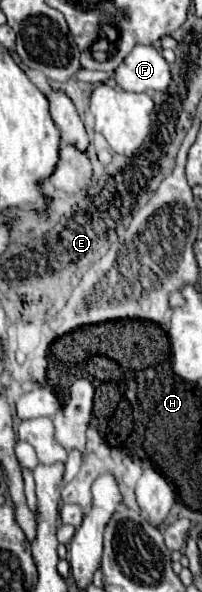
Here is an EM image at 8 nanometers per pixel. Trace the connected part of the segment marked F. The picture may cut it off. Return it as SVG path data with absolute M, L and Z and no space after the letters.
M136 45L116 69L116 83L124 91L166 91L172 83L170 65L152 45Z

